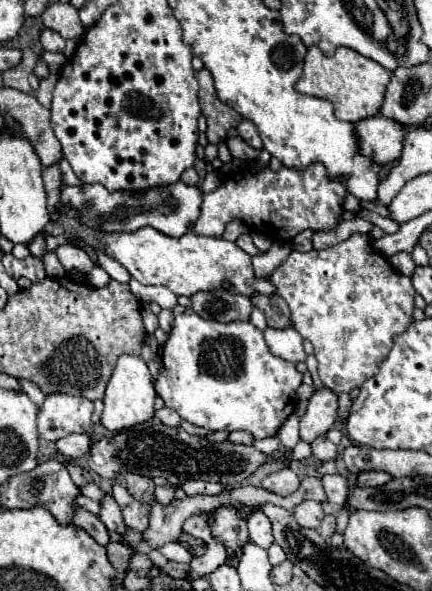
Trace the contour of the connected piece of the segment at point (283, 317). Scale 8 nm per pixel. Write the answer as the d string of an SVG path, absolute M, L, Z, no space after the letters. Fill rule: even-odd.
M254 292L250 296L250 300L252 300L252 306L254 308L258 308L258 310L262 310L266 314L268 326L272 326L272 328L286 328L286 326L290 326L288 304L278 294L266 296L266 294Z

